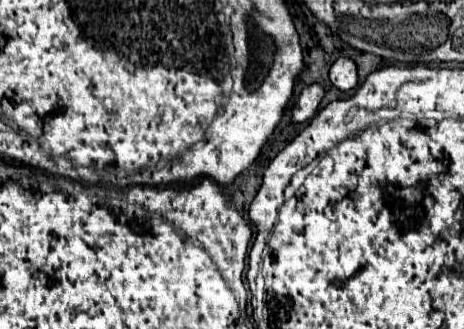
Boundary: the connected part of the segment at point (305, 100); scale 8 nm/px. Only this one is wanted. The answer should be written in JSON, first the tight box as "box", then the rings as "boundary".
{"box":[292,82,324,122],"boundary":[[[314,82],[314,84],[306,86],[306,88],[302,90],[300,98],[296,100],[294,108],[292,108],[292,118],[294,118],[294,122],[304,122],[304,120],[310,120],[312,116],[316,116],[322,98],[324,98],[324,88],[322,88],[322,84]]]}

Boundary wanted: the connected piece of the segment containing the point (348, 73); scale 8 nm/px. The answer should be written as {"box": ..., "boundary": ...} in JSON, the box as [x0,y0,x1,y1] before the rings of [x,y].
{"box":[330,58,358,90],"boundary":[[[338,58],[330,68],[330,82],[338,90],[352,90],[358,84],[358,66],[352,58]]]}

